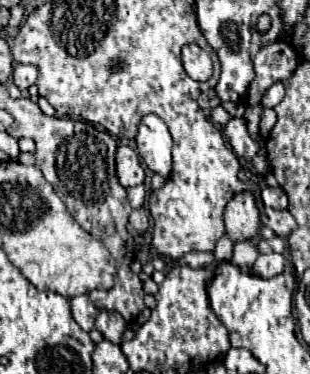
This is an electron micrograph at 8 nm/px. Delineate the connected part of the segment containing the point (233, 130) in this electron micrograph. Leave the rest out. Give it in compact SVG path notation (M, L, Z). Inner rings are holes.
M234 117L234 119L230 119L222 131L224 131L228 143L232 145L234 153L236 153L238 157L246 157L248 153L254 157L254 155L260 151L260 141L252 139L252 135L248 133L246 119L244 119L244 117Z

